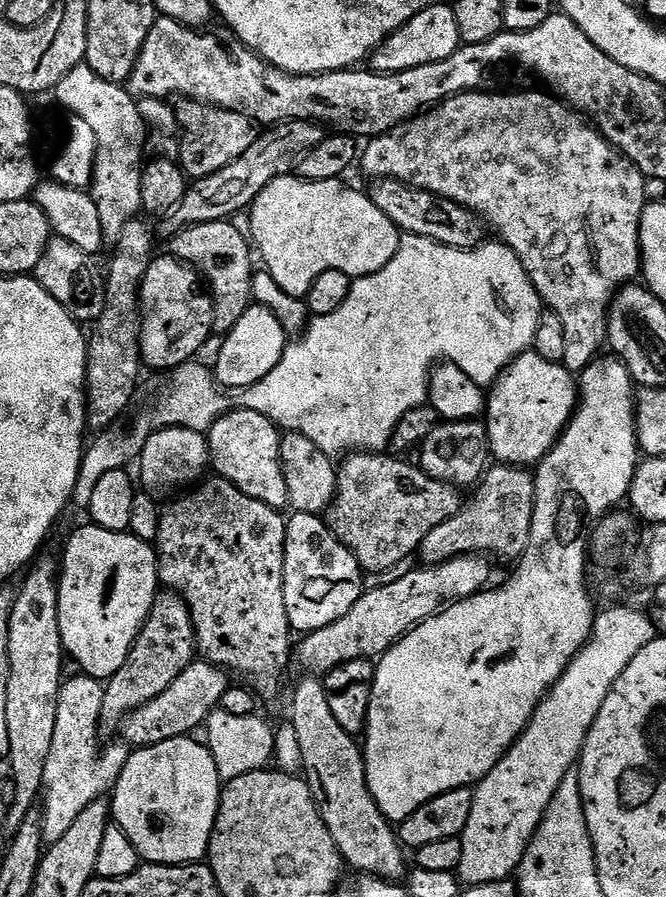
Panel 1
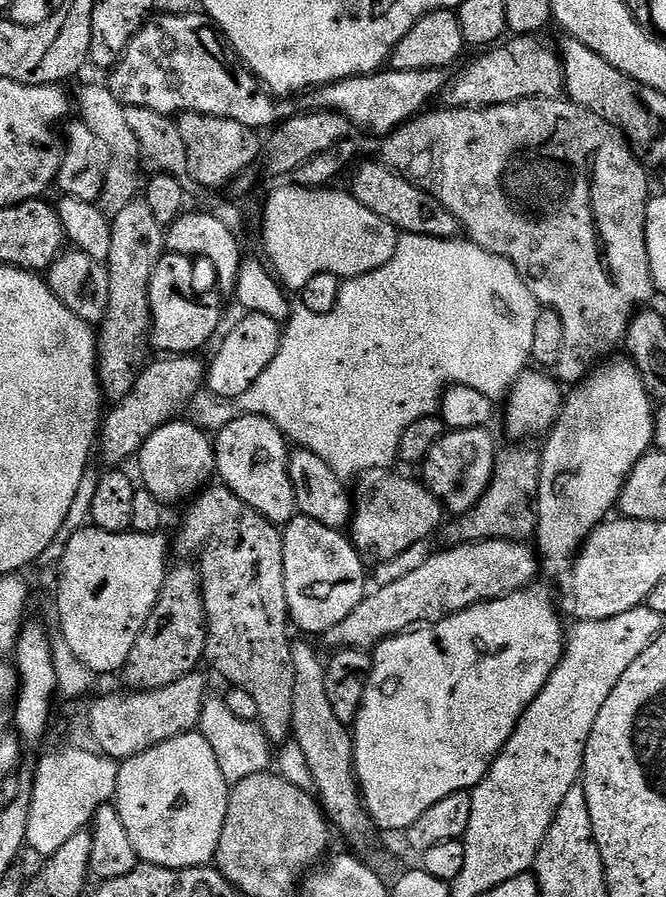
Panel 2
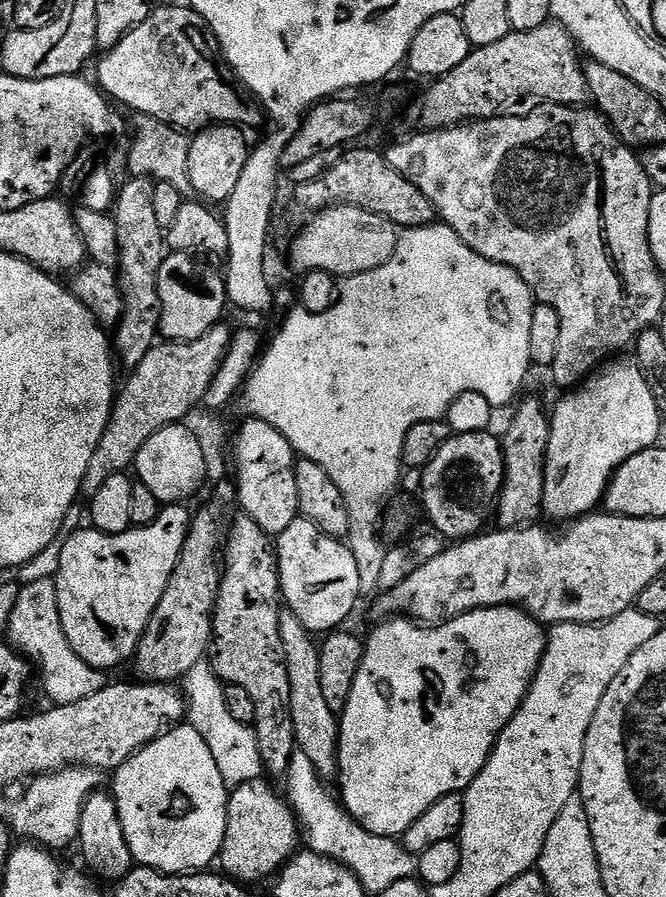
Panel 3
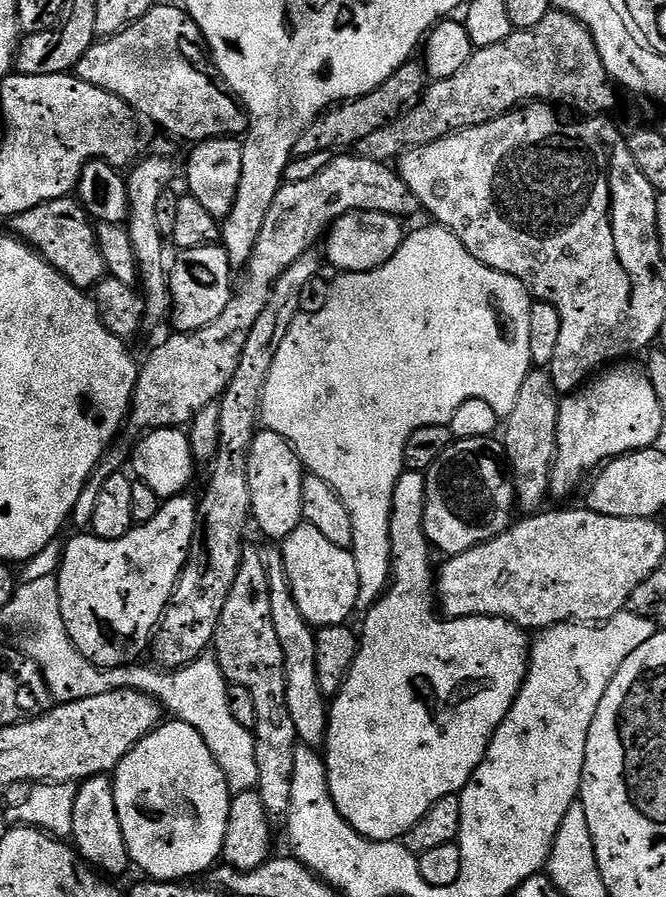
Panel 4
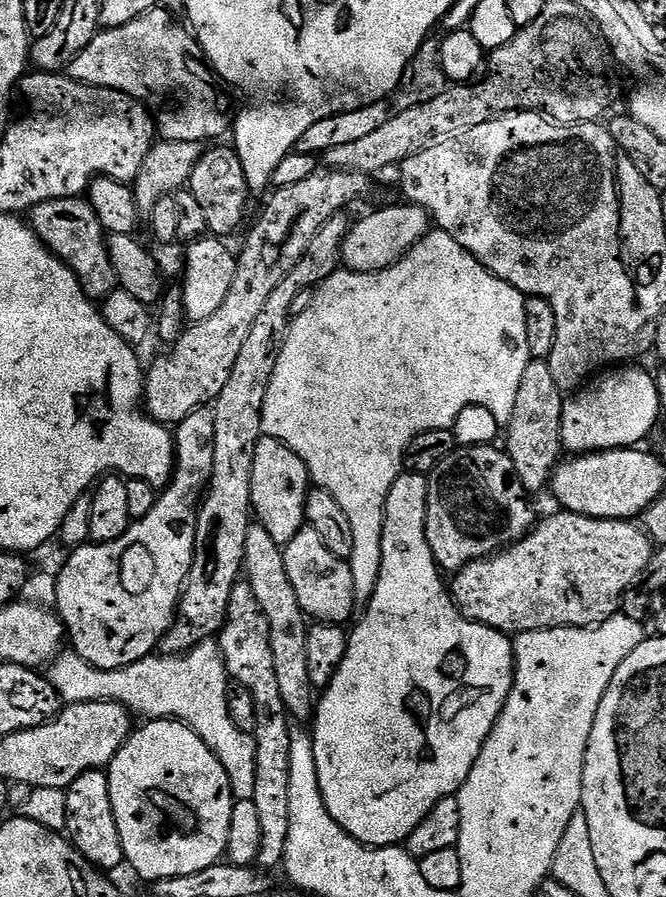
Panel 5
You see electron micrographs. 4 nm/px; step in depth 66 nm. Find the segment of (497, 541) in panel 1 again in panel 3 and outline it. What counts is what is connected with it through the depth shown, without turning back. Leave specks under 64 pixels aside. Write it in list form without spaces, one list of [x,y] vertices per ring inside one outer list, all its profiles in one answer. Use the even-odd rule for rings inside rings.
[[[521,399],[515,405],[516,413],[508,424],[508,433],[503,433],[504,487],[494,505],[494,520],[500,528],[523,528],[537,523],[544,510],[544,487],[546,486],[546,454],[552,433],[549,413],[544,412],[540,400]]]

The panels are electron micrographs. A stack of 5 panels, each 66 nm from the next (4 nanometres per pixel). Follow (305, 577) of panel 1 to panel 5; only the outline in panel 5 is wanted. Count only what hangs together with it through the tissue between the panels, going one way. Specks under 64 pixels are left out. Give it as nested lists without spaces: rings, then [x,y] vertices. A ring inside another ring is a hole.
[[[307,526],[294,534],[292,541],[283,545],[283,550],[286,572],[290,574],[290,584],[294,586],[294,594],[298,594],[305,617],[321,624],[343,625],[344,620],[351,621],[352,608],[355,609],[357,603],[354,598],[354,574],[347,560],[326,550],[326,542],[322,542],[321,536]]]

